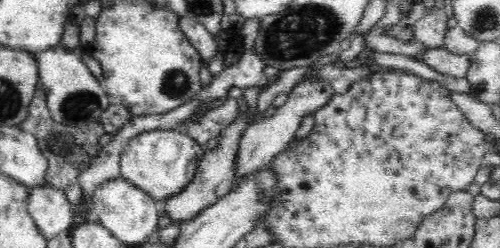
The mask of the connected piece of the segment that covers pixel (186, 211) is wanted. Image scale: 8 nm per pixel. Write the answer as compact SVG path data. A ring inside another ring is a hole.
M239 116L219 136L219 147L214 151L206 151L198 162L197 174L181 192L164 200L160 204L160 215L167 217L171 225L180 226L183 221L196 217L203 209L216 203L222 196L231 192L236 180L236 156L242 132L247 128L247 120Z

